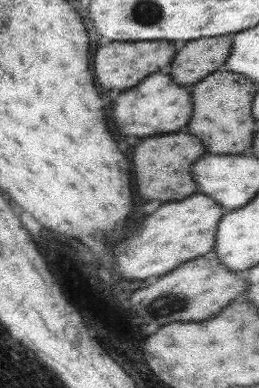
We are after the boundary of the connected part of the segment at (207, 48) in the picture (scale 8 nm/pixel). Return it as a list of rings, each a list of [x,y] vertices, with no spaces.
[[[234,33],[187,41],[175,56],[171,76],[177,84],[195,84],[201,78],[225,68],[231,54]]]

